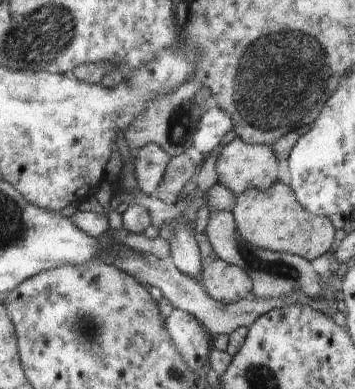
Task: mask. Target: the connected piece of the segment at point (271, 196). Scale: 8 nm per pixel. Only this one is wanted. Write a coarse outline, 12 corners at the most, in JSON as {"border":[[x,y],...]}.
{"border":[[288,184],[239,193],[242,237],[312,261],[334,239]]}

